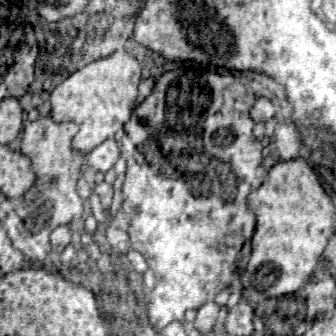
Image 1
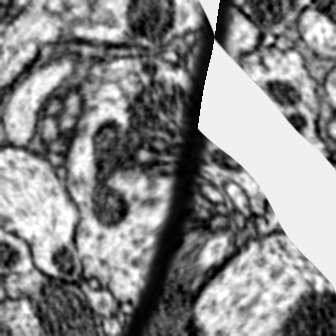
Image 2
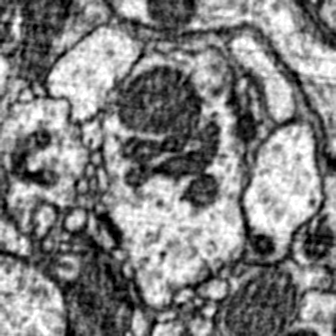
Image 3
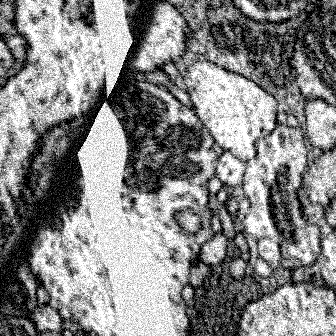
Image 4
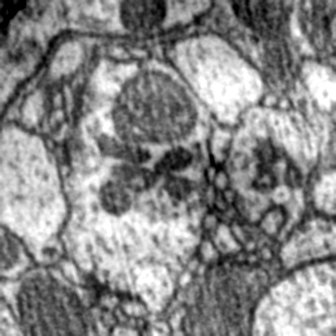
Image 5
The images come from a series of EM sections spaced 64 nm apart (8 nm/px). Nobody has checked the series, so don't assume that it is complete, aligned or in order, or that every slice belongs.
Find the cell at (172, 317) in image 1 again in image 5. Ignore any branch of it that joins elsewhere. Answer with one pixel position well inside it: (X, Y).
(138, 158)

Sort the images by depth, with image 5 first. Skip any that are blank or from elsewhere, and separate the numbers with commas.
5, 3, 2, 4, 1

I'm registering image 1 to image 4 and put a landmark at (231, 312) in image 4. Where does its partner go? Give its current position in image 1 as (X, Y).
(101, 300)

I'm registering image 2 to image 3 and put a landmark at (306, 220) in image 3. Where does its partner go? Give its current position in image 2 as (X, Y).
(17, 233)

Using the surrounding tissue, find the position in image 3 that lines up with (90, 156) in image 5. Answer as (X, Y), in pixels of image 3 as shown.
(222, 146)

